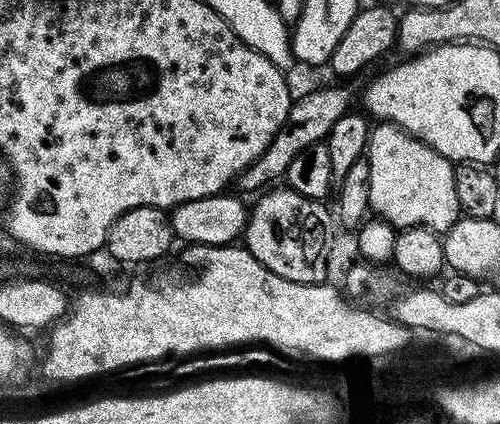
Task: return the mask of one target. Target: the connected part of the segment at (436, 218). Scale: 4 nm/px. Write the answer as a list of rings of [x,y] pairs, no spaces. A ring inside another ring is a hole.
[[[380,122],[368,133],[368,147],[366,159],[370,166],[370,202],[369,209],[379,219],[399,230],[401,228],[432,228],[441,234],[454,226],[456,220],[461,219],[462,213],[458,206],[458,193],[454,190],[454,174],[456,173],[453,161],[442,154],[438,154],[430,146],[426,146],[418,138],[397,128],[394,124]]]

